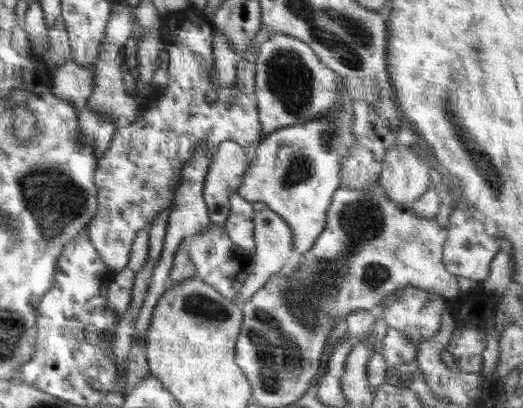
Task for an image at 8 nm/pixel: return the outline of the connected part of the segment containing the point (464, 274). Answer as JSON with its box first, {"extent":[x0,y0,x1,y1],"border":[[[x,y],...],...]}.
{"extent":[442,204,502,282],"border":[[[461,204],[449,216],[446,242],[443,244],[442,262],[445,270],[455,277],[469,278],[475,282],[486,281],[492,259],[499,253],[502,238],[488,236],[484,225]]]}

